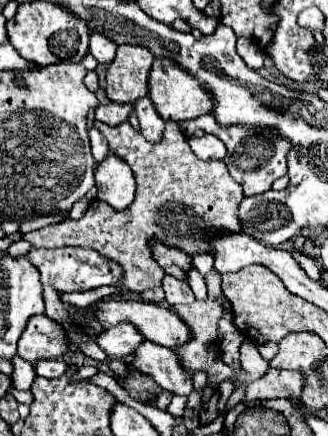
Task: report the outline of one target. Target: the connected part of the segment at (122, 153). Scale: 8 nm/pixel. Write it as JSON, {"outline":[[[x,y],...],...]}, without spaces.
{"outline":[[[101,122],[95,124],[95,128],[107,138],[111,152],[125,160],[133,170],[137,192],[131,208],[127,212],[119,212],[105,201],[95,199],[77,222],[79,228],[65,228],[65,222],[57,222],[25,234],[23,240],[31,242],[35,248],[93,248],[103,258],[111,258],[123,268],[123,276],[119,280],[121,288],[141,294],[149,288],[161,286],[165,276],[163,268],[153,258],[151,238],[195,256],[213,254],[211,242],[221,232],[241,232],[241,220],[237,216],[237,208],[243,200],[241,186],[229,176],[225,162],[199,160],[187,146],[179,124],[167,122],[159,144],[147,142],[129,122],[121,122],[119,126]]]}

